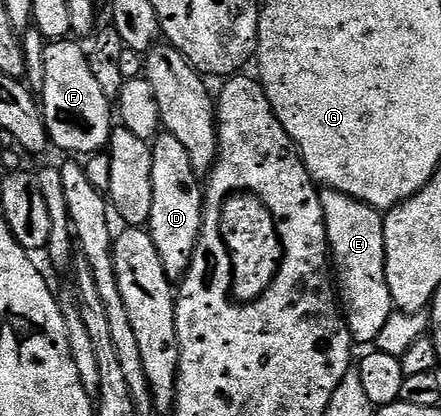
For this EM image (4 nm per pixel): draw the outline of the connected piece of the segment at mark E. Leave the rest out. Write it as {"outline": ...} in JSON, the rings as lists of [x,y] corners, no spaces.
{"outline":[[[324,188],[320,194],[325,238],[329,244],[335,289],[346,328],[356,344],[372,344],[395,307],[386,281],[384,216],[380,210],[342,192]]]}

